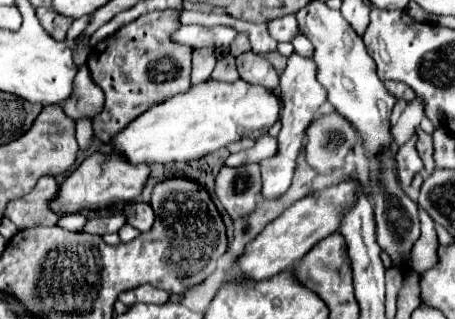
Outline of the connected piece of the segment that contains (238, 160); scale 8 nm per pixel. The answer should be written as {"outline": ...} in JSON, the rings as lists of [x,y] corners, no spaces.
{"outline":[[[269,134],[261,136],[253,148],[249,150],[243,150],[243,152],[237,152],[237,154],[231,154],[227,160],[225,160],[225,166],[231,166],[231,168],[237,168],[237,166],[243,166],[243,164],[251,164],[251,162],[261,162],[263,158],[269,158],[277,152],[277,140],[271,138]]]}

